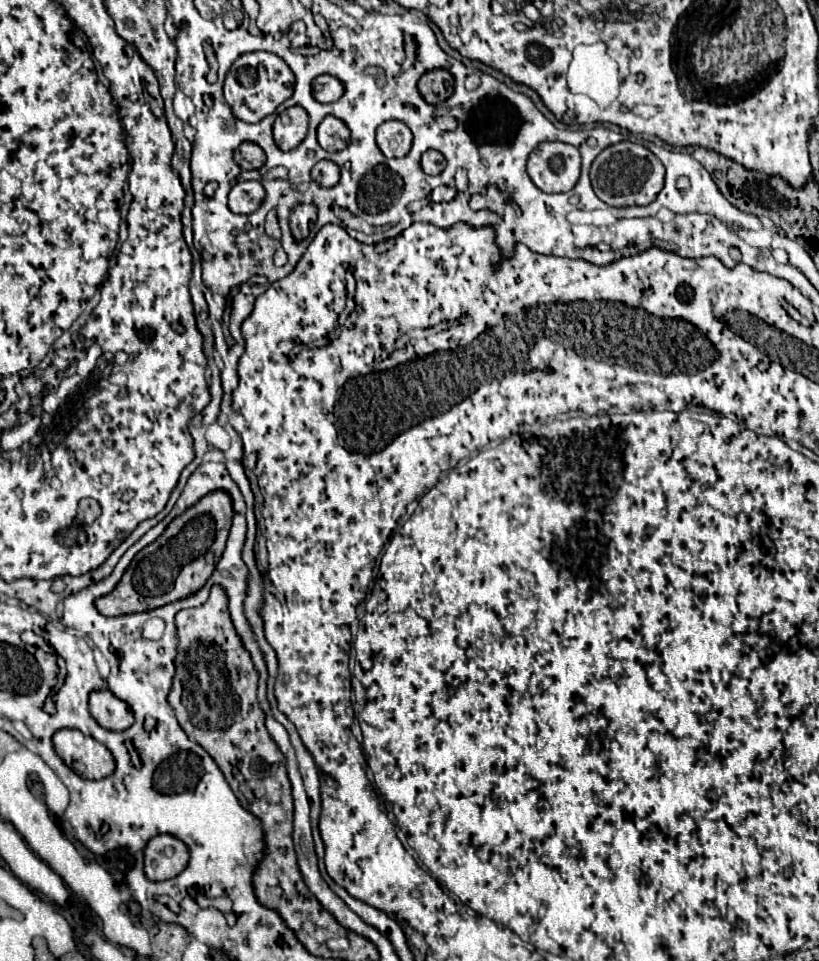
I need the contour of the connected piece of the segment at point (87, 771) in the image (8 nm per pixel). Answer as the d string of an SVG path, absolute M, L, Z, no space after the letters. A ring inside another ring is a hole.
M59 730L53 736L53 746L63 762L81 778L101 780L115 772L113 754L79 730Z

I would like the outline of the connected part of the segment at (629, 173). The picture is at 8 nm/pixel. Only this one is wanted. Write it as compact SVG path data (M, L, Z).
M619 142L605 148L591 164L591 184L595 194L609 206L645 206L663 188L665 168L661 160L641 144Z

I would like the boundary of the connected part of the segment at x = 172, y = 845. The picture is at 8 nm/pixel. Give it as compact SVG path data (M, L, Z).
M159 834L145 848L145 874L149 880L169 880L189 864L189 848L171 834Z

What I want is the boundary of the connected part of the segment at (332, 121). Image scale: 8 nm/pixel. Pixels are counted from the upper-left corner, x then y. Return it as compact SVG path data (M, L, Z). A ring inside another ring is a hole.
M325 116L317 128L317 140L323 150L339 152L349 144L349 128L335 116Z

